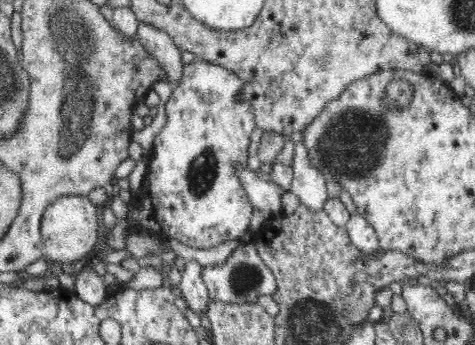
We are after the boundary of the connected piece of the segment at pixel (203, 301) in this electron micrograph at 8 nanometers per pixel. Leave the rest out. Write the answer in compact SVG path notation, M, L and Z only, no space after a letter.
M194 260L186 262L184 272L181 272L179 288L189 306L199 316L207 312L207 304L210 300L208 289L202 279L203 267Z

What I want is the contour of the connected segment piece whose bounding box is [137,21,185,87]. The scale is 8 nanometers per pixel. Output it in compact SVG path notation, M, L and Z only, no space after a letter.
M139 21L137 38L164 69L172 87L178 85L183 76L185 64L182 63L181 50L169 38L169 34L154 28L151 24Z

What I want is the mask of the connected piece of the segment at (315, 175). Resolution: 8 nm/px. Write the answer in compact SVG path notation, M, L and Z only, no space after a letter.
M304 142L295 145L293 158L293 179L290 192L293 192L300 202L312 209L313 212L323 210L328 198L326 179L324 175L312 165L308 157L308 148Z

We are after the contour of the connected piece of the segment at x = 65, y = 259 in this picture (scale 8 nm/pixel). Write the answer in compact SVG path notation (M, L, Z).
M62 196L46 208L41 219L44 258L50 263L71 263L78 266L86 260L88 253L98 242L98 228L101 224L100 209L88 197Z

